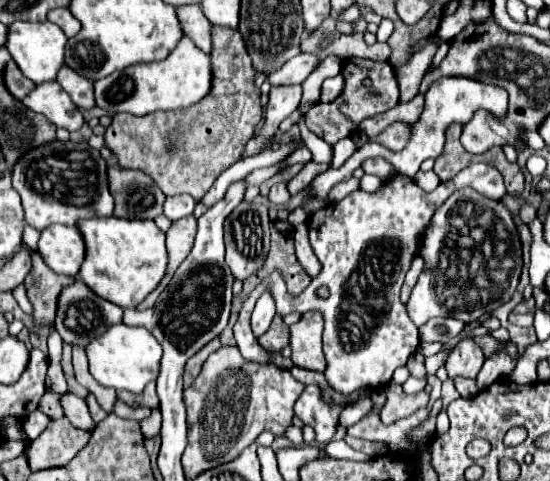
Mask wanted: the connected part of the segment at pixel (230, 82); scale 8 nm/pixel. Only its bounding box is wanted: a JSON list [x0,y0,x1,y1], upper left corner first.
[105,26,259,202]

